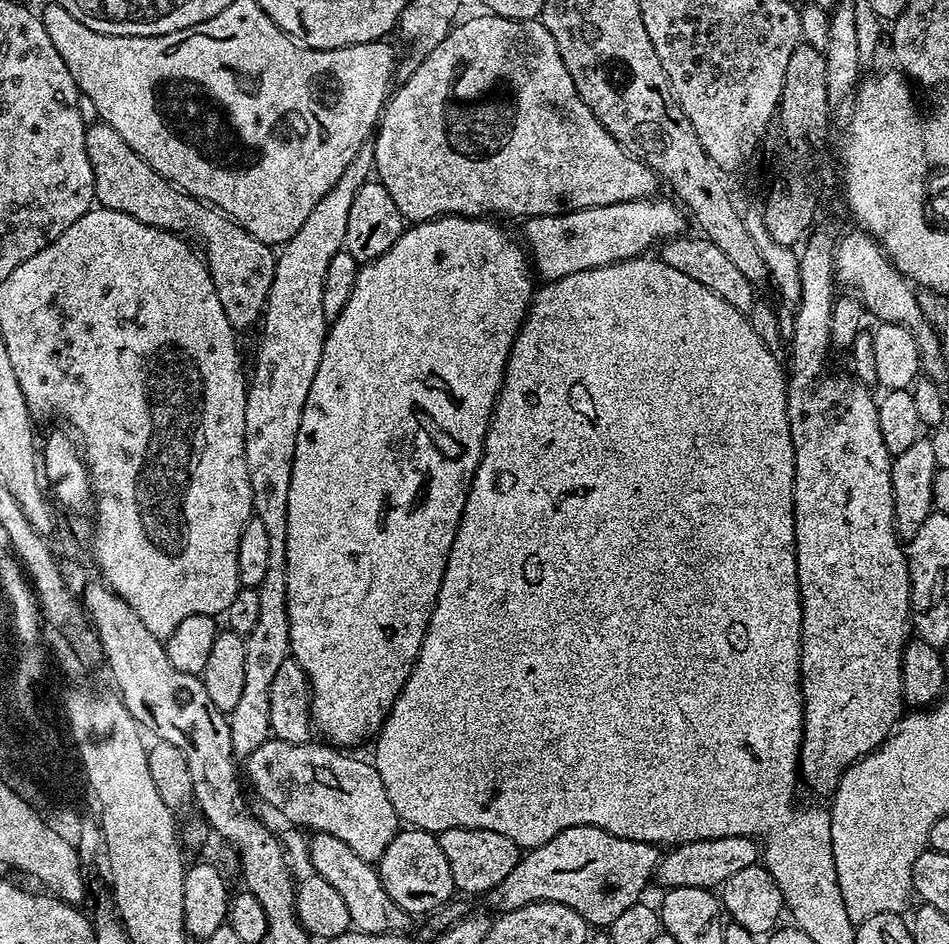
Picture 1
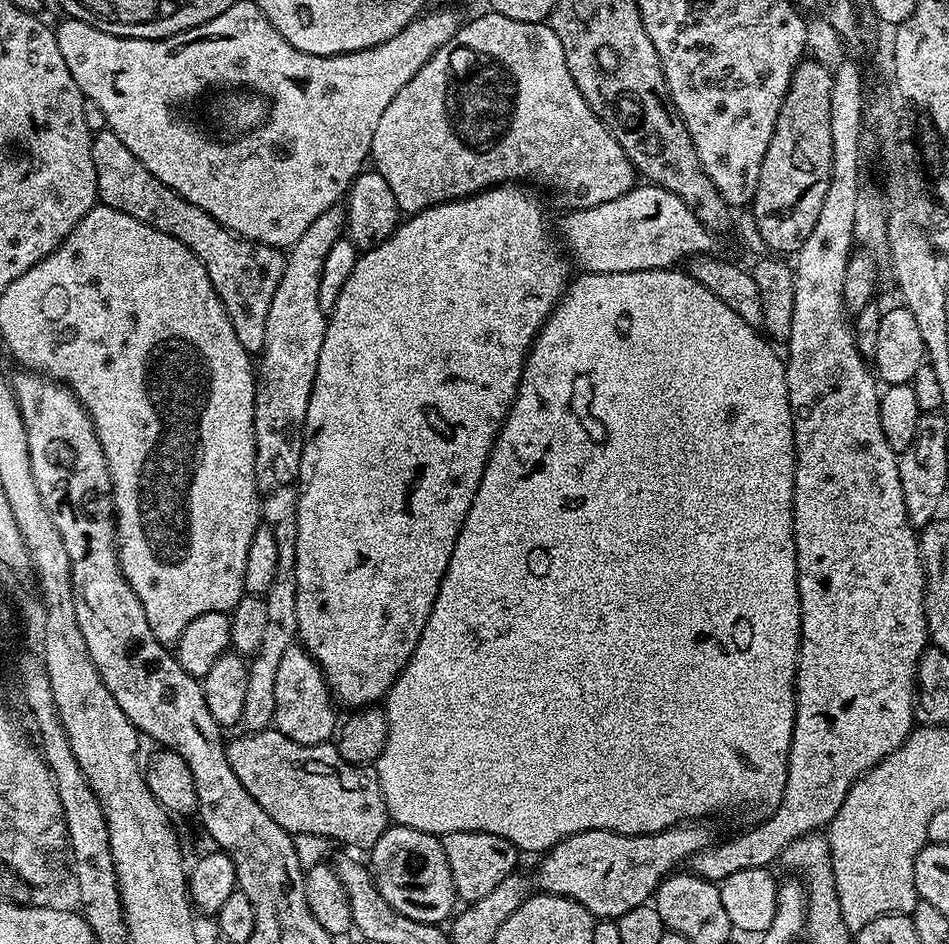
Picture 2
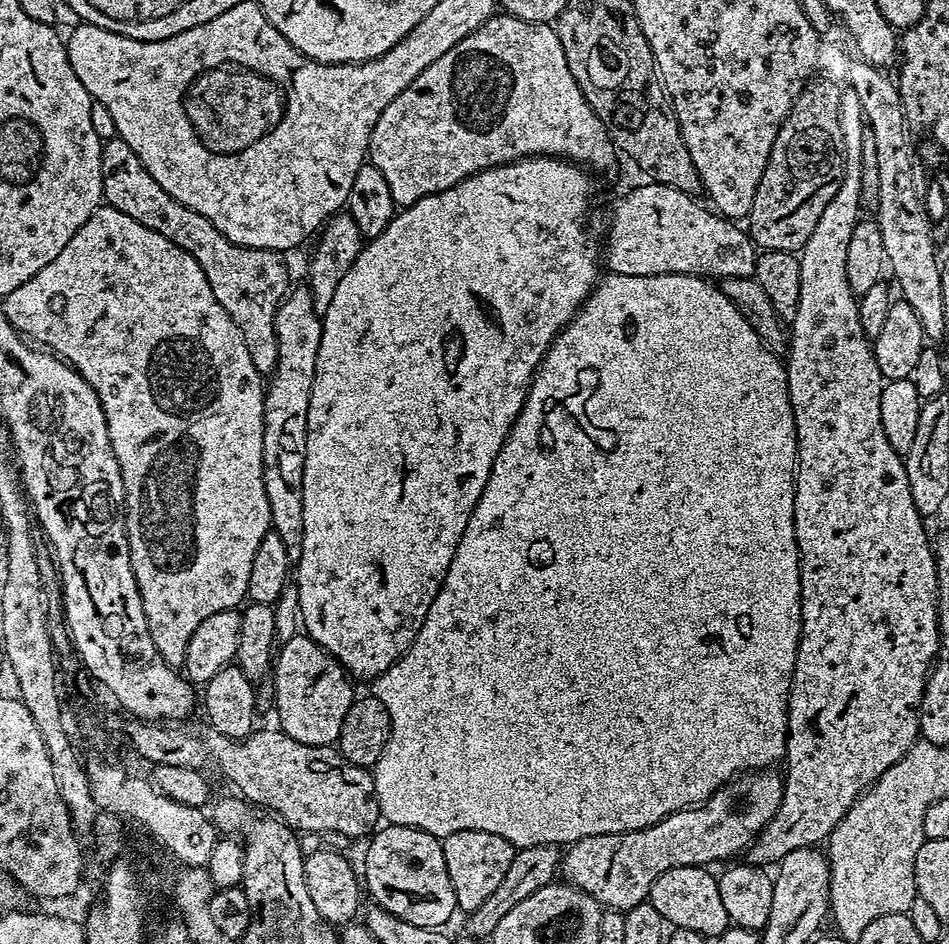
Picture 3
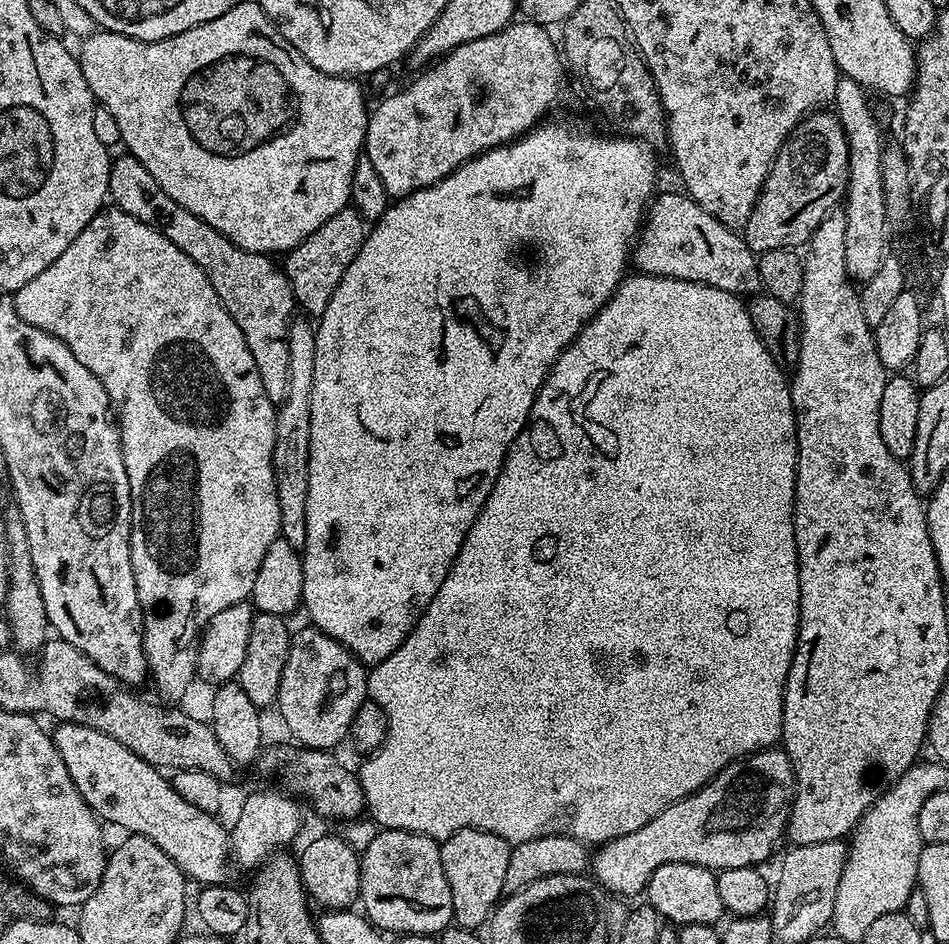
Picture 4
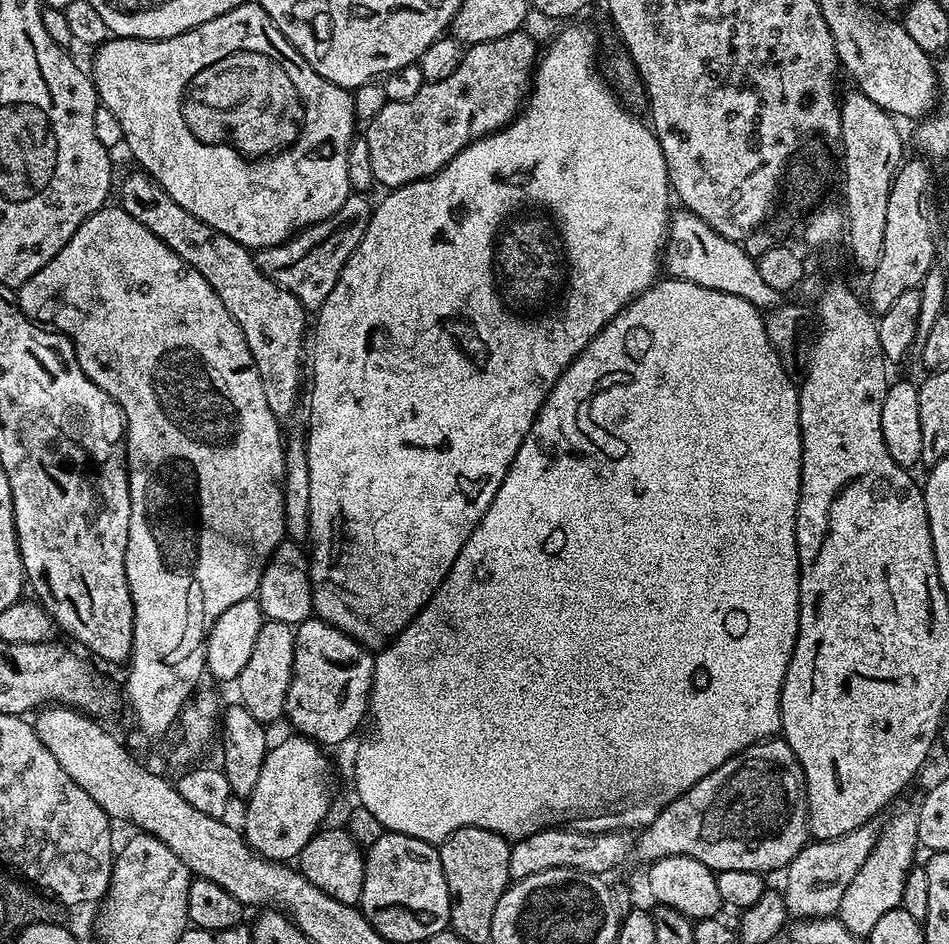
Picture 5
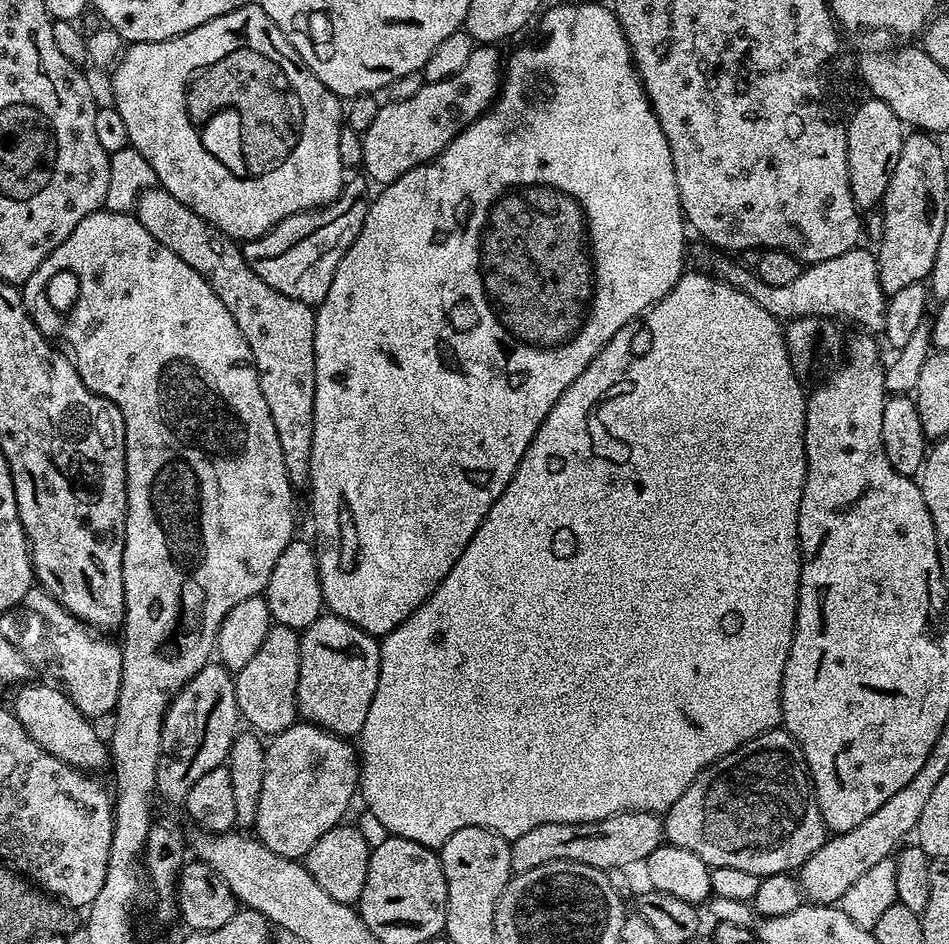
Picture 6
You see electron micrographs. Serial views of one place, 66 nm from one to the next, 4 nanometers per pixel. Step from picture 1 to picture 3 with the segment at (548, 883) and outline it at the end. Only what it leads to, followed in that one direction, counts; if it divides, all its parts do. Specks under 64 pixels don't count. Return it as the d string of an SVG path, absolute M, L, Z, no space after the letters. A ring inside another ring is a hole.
M775 767L758 768L753 771L745 772L741 775L734 776L732 777L731 780L728 781L728 783L722 785L719 788L719 790L716 791L716 793L711 796L710 799L703 800L701 804L695 805L693 807L683 808L682 810L678 810L677 812L671 812L670 815L667 816L666 818L662 818L658 822L654 822L654 826L646 826L645 828L643 828L642 830L638 830L637 832L619 832L618 834L598 834L594 838L582 838L578 842L574 842L573 844L567 845L566 851L563 853L563 856L560 862L560 872L562 873L563 879L567 881L567 883L572 884L575 888L581 888L583 892L585 892L586 894L590 894L590 898L594 898L605 909L627 910L627 909L633 908L634 906L638 906L639 904L643 904L645 903L645 901L647 901L648 895L650 894L650 890L654 886L654 882L658 882L658 878L662 878L662 874L666 874L666 870L670 870L671 868L698 868L701 866L713 866L712 864L718 863L719 860L729 859L728 861L731 861L733 858L736 858L736 857L731 858L731 856L736 856L739 854L739 852L740 852L740 855L747 853L748 847L755 842L756 835L759 834L761 830L763 830L764 827L766 827L766 825L770 822L770 818L774 818L774 814L778 810L778 806L780 805L780 803L782 802L782 798L784 797L784 777L783 775L781 775L779 771L777 773L776 771L777 769Z

